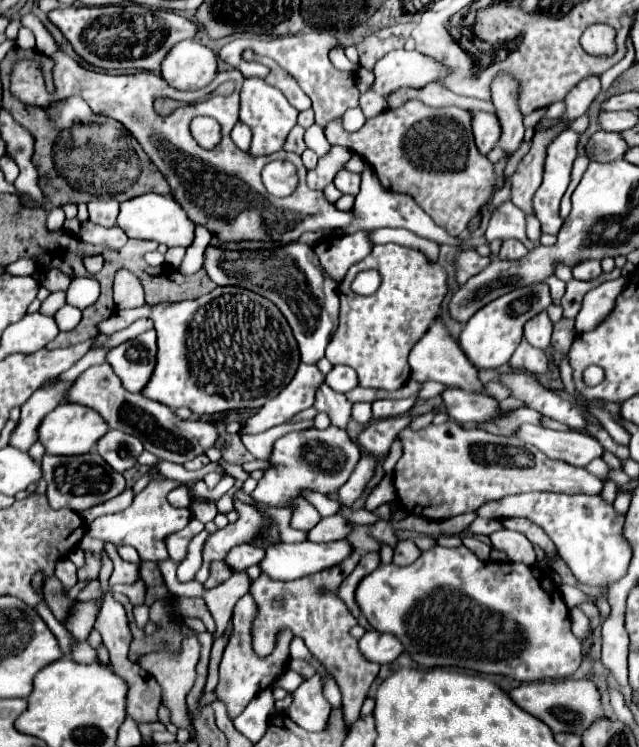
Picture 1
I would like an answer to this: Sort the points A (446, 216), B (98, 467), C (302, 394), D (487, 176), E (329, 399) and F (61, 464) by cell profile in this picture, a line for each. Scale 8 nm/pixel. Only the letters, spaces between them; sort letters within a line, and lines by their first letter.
A D
B F
C
E

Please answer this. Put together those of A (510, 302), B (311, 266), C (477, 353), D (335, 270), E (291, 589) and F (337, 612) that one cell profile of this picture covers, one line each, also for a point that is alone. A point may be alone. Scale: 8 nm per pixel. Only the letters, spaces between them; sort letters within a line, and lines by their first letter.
A C
B
D
E F

